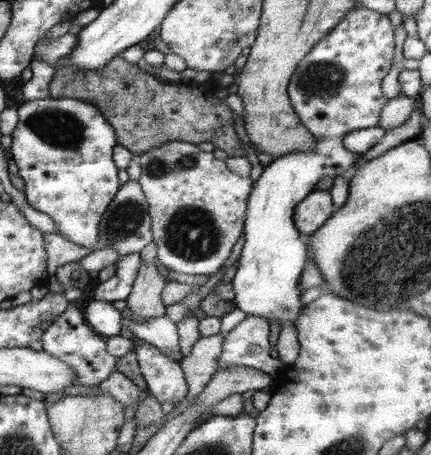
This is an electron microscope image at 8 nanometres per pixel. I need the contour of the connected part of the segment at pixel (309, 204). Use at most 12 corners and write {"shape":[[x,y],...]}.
{"shape":[[330,189],[313,191],[294,222],[311,237],[334,215]]}

